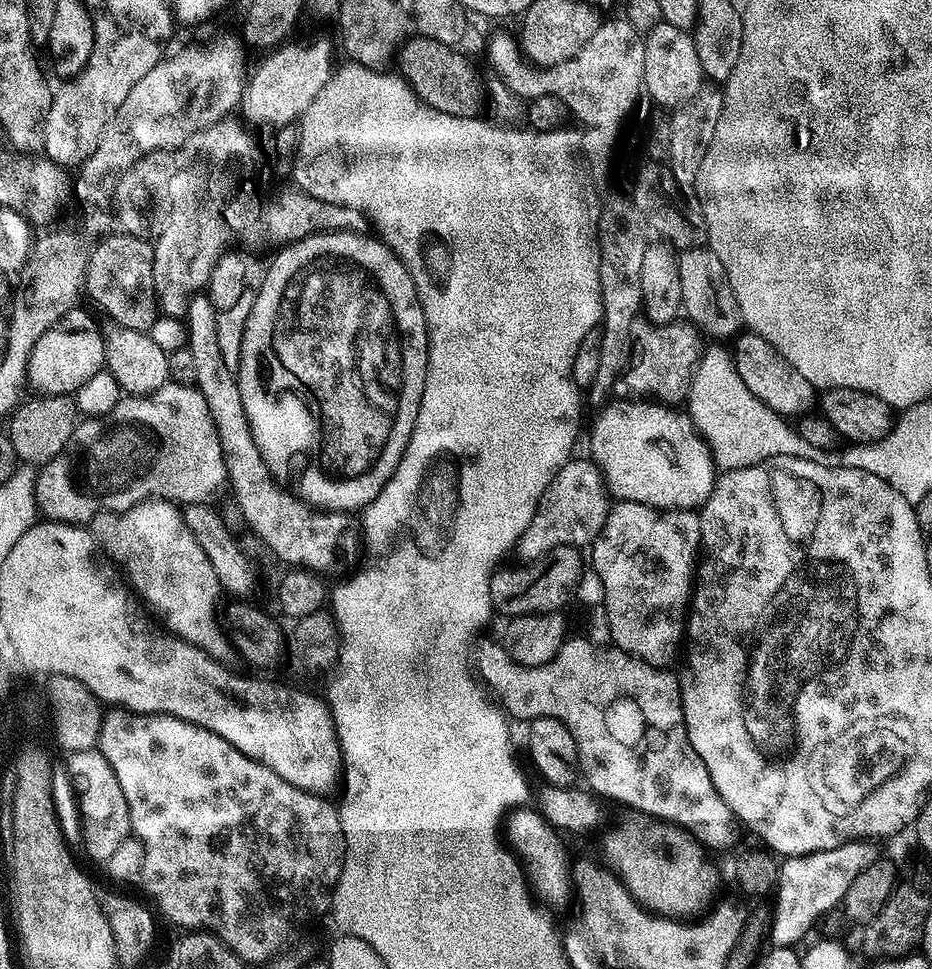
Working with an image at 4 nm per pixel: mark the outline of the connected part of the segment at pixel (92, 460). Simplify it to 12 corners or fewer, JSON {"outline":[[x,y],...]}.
{"outline":[[169,382],[81,419],[39,469],[49,520],[227,480],[200,389]]}

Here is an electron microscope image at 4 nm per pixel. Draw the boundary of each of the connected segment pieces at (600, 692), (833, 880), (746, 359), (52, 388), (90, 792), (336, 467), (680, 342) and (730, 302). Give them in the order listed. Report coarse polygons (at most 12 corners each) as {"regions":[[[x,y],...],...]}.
{"regions":[[[622,500],[591,541],[613,646],[527,668],[479,637],[513,721],[556,716],[587,787],[728,848],[678,656],[699,515]],[[871,839],[789,856],[772,912],[777,948],[799,945],[877,863]],[[744,330],[730,348],[746,390],[785,418],[817,389],[766,338]],[[80,306],[46,330],[28,384],[74,394],[105,371],[104,333]],[[99,750],[73,752],[84,840],[106,862],[132,835],[126,794]],[[383,239],[285,243],[235,373],[273,474],[363,509],[426,382]],[[637,319],[620,398],[676,406],[702,355],[689,324]],[[707,246],[678,256],[682,312],[703,335],[742,328],[726,266]]]}

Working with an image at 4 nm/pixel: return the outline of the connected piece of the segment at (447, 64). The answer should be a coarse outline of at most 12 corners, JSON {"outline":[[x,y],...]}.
{"outline":[[410,36],[400,79],[442,114],[475,117],[476,72],[451,44]]}

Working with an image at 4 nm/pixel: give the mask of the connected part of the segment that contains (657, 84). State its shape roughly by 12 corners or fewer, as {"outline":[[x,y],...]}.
{"outline":[[656,22],[644,36],[644,92],[660,110],[706,84],[691,31]]}

